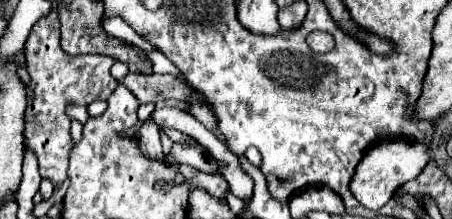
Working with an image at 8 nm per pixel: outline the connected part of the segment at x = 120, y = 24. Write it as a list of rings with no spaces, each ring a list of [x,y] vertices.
[[[120,17],[102,19],[102,29],[104,29],[108,35],[112,35],[112,37],[116,37],[116,39],[120,39],[120,41],[132,43],[132,45],[136,45],[136,47],[140,47],[140,49],[146,49],[146,51],[152,51],[152,49],[154,49],[154,45],[150,45],[146,39],[142,39],[140,35],[136,35],[136,33],[132,31],[132,27],[130,27],[124,19],[120,19]]]

